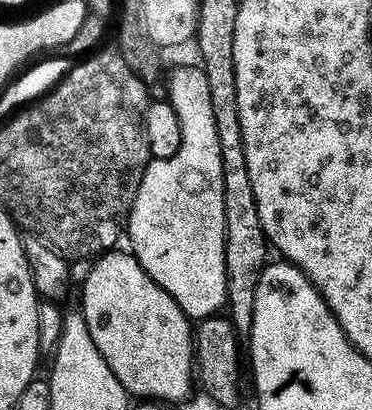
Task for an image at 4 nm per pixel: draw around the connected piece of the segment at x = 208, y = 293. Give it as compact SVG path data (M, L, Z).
M196 65L193 67L180 67L168 79L167 102L172 104L174 113L178 113L178 125L182 125L182 145L178 145L178 153L169 159L149 158L146 169L142 173L139 183L136 184L136 196L131 202L131 207L126 216L126 239L132 242L130 251L142 265L142 269L154 282L157 283L174 301L189 320L199 321L211 319L217 314L219 307L223 308L228 301L226 289L226 265L224 264L224 189L222 187L222 149L218 143L218 125L214 123L214 105L210 105L210 85L206 81L206 73Z

